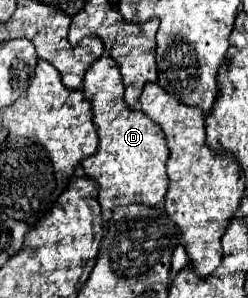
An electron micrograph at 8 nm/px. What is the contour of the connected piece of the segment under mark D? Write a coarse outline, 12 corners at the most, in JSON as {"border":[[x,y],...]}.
{"border":[[102,55],[82,91],[98,153],[84,159],[100,207],[160,207],[168,189],[162,129],[124,103]]}

